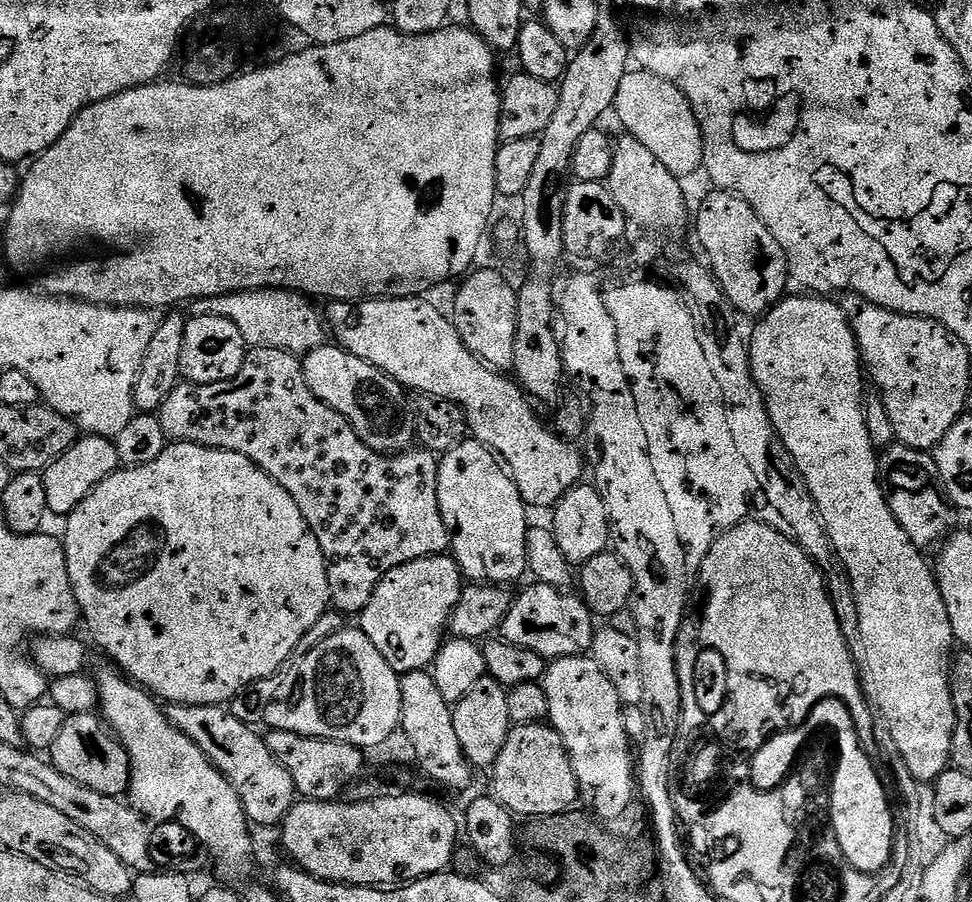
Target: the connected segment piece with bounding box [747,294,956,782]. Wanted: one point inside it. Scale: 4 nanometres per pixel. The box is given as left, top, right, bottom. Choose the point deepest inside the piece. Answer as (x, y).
(804, 359)

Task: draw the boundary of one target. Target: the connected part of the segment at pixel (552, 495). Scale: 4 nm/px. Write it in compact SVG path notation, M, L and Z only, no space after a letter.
M419 295L401 296L399 298L365 298L355 306L344 302L332 302L327 305L328 320L326 328L331 339L339 347L346 349L363 360L369 360L379 372L394 378L405 390L425 396L446 398L458 405L466 414L469 433L480 443L491 448L497 457L506 465L506 471L518 486L518 494L522 494L525 505L529 509L551 509L565 496L571 488L581 483L584 464L576 453L575 443L569 442L559 432L548 428L532 413L529 397L515 379L506 377L499 371L483 364L472 351L460 340L458 330L451 319L444 316Z

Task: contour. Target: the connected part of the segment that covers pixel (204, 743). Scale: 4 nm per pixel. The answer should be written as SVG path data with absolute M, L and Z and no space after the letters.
M173 704L167 709L166 715L175 728L182 730L182 734L189 736L200 747L202 754L206 754L206 758L210 758L210 762L227 778L230 786L234 786L234 790L244 807L244 812L253 825L279 825L283 821L286 813L298 800L294 778L290 778L286 766L282 766L272 757L264 741L264 736L261 733L256 733L259 731L253 725L238 722L238 718L234 718L232 711L219 704L203 704L202 706Z

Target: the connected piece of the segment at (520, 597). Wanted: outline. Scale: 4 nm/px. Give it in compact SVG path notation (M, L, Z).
M532 582L529 588L515 593L506 618L499 626L499 635L514 646L522 646L522 650L534 650L534 654L538 654L545 662L571 656L588 656L598 624L586 606L584 597L575 591L568 591L572 590L555 584Z

